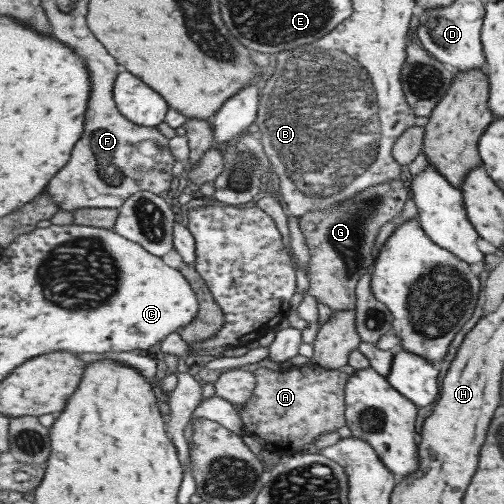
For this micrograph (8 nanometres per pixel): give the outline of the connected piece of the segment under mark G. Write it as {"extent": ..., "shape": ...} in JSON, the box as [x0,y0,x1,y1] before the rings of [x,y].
{"extent":[299,179,411,312],"shape":[[[400,179],[389,180],[385,184],[377,184],[361,191],[352,199],[341,202],[339,206],[300,213],[299,228],[310,254],[305,271],[307,294],[313,296],[316,302],[325,304],[331,311],[343,312],[354,308],[354,288],[359,275],[374,261],[370,251],[374,247],[379,229],[397,216],[409,199],[411,191],[408,186]]]}

